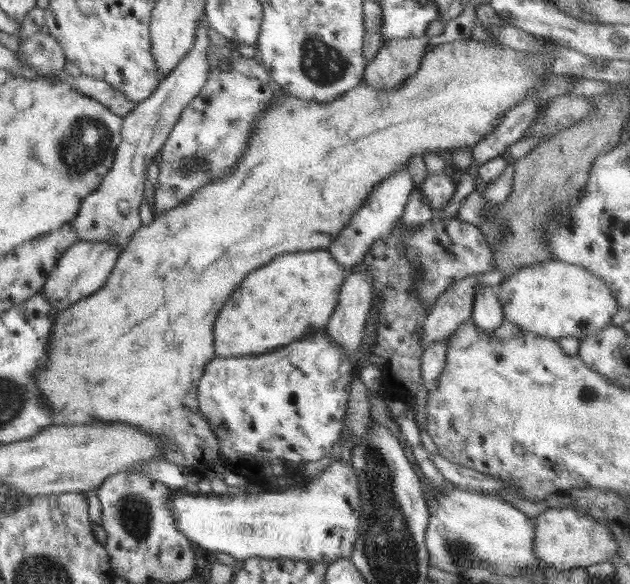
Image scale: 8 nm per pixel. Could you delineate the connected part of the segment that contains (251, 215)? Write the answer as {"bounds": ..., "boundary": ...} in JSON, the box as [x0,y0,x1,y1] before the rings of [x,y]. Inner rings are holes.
{"bounds":[35,37,566,477],"boundary":[[[550,37],[536,38],[542,43],[540,53],[525,53],[510,47],[497,44],[489,44],[485,40],[470,38],[456,40],[433,46],[422,57],[419,69],[406,79],[405,82],[396,85],[393,89],[372,89],[363,81],[352,89],[345,92],[333,101],[317,102],[313,100],[299,99],[284,94],[284,97],[276,99],[272,105],[258,117],[255,125],[252,125],[252,135],[247,142],[247,150],[243,152],[241,159],[234,165],[232,171],[225,179],[212,181],[198,189],[193,195],[177,207],[165,211],[154,218],[148,225],[142,226],[131,236],[128,244],[123,248],[117,258],[113,271],[107,281],[89,297],[78,301],[67,309],[60,310],[54,317],[52,330],[49,334],[49,361],[45,369],[39,369],[35,375],[35,384],[42,395],[42,403],[47,410],[53,410],[51,418],[55,426],[86,425],[92,422],[115,424],[125,422],[133,427],[138,427],[146,433],[152,433],[154,439],[162,439],[164,443],[164,460],[175,465],[186,465],[194,469],[196,475],[204,477],[209,471],[212,461],[220,457],[219,442],[207,420],[199,412],[197,391],[199,381],[204,374],[205,367],[216,357],[214,349],[213,328],[221,306],[237,285],[247,277],[248,273],[267,265],[275,257],[284,253],[309,251],[319,248],[327,248],[337,237],[337,234],[349,223],[352,215],[365,203],[369,192],[380,181],[395,173],[399,168],[407,166],[408,159],[413,156],[424,156],[424,153],[451,153],[455,149],[472,150],[479,141],[483,141],[500,123],[503,116],[523,101],[528,95],[529,89],[537,89],[541,83],[539,78],[549,76],[548,69],[554,60],[552,55],[557,46],[566,46]],[[547,48],[546,53],[542,49]]]}

